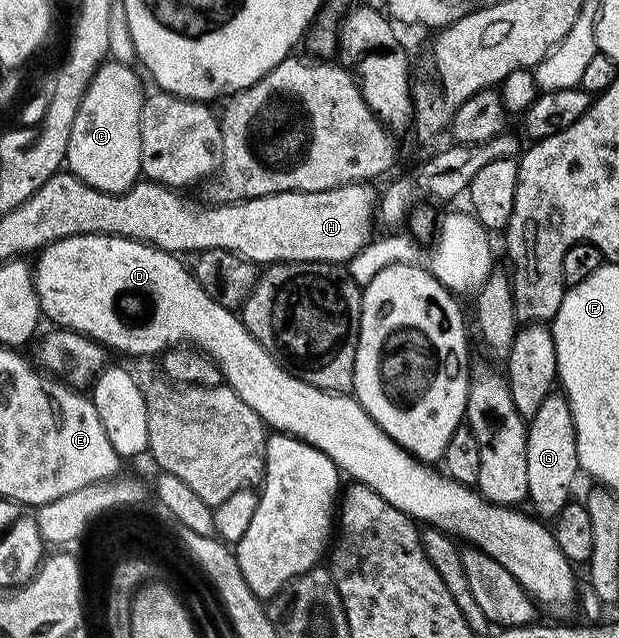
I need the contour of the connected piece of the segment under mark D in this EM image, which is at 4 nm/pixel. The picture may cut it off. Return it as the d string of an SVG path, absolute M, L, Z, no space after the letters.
M90 233L80 237L66 237L45 245L38 250L33 261L33 276L35 290L39 296L39 308L42 316L47 317L55 327L71 329L83 333L92 340L98 341L104 349L119 353L128 353L131 357L151 357L162 355L172 347L179 347L182 341L188 341L188 346L197 347L198 352L214 361L219 368L222 380L230 385L233 391L263 420L264 425L276 433L285 433L288 437L311 445L321 451L339 469L340 474L351 476L352 482L367 485L381 499L385 499L397 511L416 523L432 529L441 529L444 533L468 546L480 549L489 555L540 606L567 605L575 597L575 573L572 562L561 555L561 547L557 547L557 539L550 528L547 529L542 520L536 519L530 512L510 505L494 505L486 501L470 485L462 485L446 473L430 464L418 461L412 453L407 453L377 423L365 410L359 406L354 396L343 391L318 389L301 378L293 376L283 368L253 339L251 332L244 327L242 320L232 310L221 307L195 282L194 272L182 265L180 258L154 245L146 245L144 241L130 241L128 237L110 237L104 233Z

